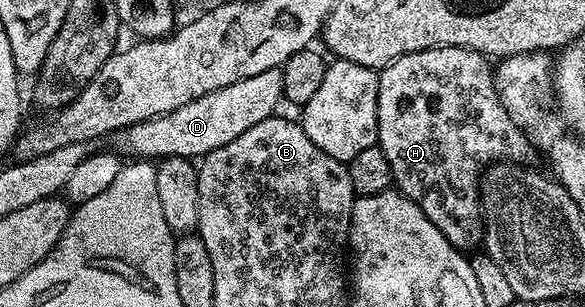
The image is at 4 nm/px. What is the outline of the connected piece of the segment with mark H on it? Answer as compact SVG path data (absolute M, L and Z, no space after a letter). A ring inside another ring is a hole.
M429 48L393 60L378 76L377 144L393 168L394 189L417 204L456 250L474 251L485 233L481 179L487 167L497 162L531 164L537 155L535 143L501 104L492 63L469 48Z

